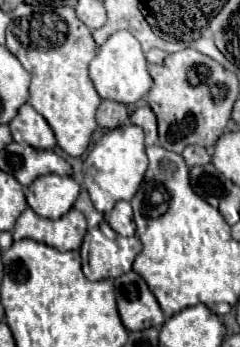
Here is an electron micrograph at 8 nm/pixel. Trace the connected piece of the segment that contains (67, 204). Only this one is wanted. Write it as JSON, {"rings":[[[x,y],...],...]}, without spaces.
{"rings":[[[43,175],[25,189],[25,197],[29,207],[37,215],[47,219],[59,219],[73,207],[79,191],[79,183],[69,175]]]}

